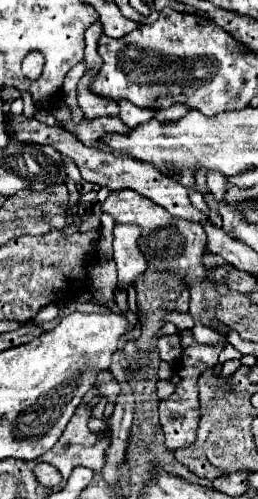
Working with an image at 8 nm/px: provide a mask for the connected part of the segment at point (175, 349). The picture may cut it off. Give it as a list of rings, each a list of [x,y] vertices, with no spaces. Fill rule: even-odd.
[[[178,334],[160,336],[156,348],[162,350],[162,360],[164,360],[164,362],[168,362],[168,364],[172,364],[172,366],[178,366],[178,364],[180,364],[182,344],[180,344],[180,336],[178,336]]]

